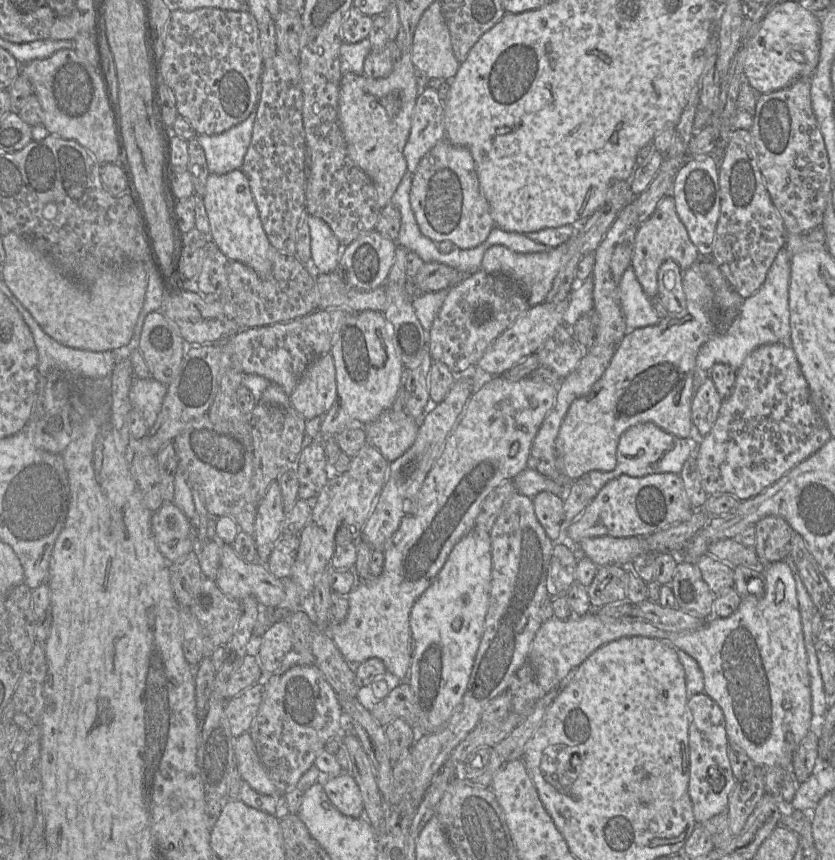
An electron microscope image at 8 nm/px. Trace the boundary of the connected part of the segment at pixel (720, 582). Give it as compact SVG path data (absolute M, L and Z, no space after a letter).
M702 555L695 561L703 580L711 592L721 594L734 586L734 566L711 557Z

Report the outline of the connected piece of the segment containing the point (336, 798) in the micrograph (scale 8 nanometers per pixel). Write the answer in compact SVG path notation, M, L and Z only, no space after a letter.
M349 772L336 777L322 777L325 792L335 808L345 816L359 818L365 815L360 788Z

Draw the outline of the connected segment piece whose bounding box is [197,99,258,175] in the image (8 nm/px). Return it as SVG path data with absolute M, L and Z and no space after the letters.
M258 99L246 120L221 134L197 135L210 173L223 175L242 168L244 156L251 142L257 107Z

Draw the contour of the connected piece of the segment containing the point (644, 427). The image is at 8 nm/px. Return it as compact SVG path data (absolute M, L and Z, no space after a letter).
M643 423L630 427L619 438L615 468L611 471L593 470L582 475L580 479L583 479L584 482L583 492L585 492L585 496L593 499L609 481L621 475L643 477L665 472L679 474L685 461L690 456L695 455L701 438L693 423L692 437L688 438L678 438L653 423Z

